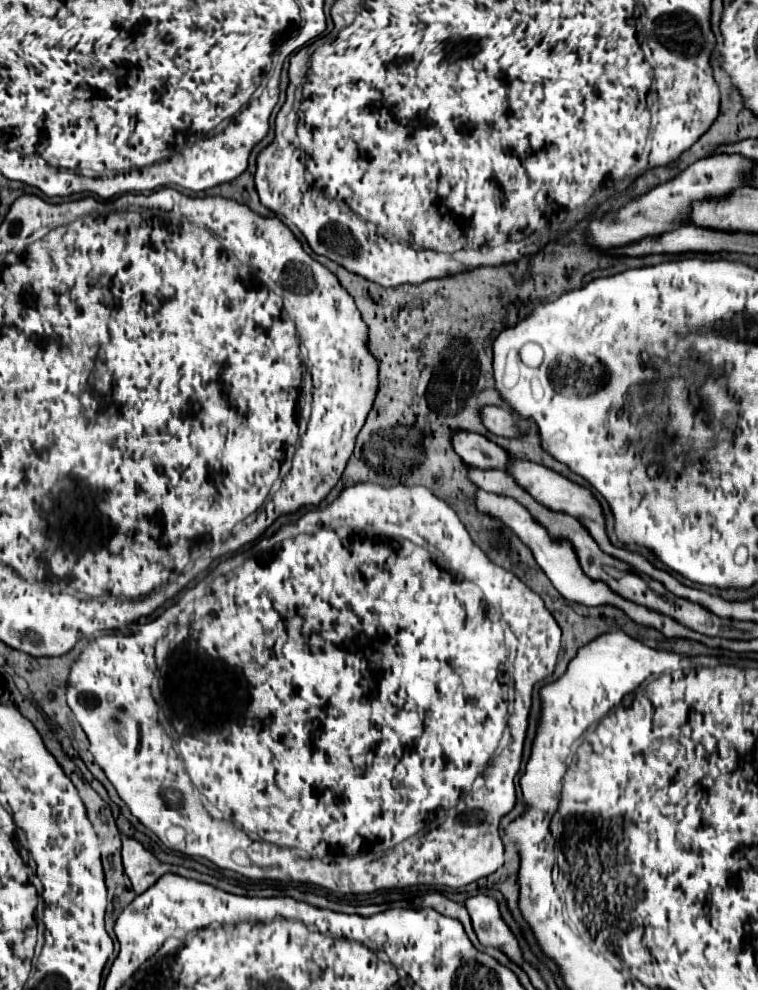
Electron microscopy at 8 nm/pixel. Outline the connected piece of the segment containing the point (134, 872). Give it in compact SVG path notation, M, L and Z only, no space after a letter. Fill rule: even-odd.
M122 835L122 863L128 879L132 881L132 889L136 895L142 895L146 889L150 889L164 873L176 873L182 877L192 877L202 883L214 883L216 879L204 873L198 873L194 869L186 869L180 865L166 865L160 863L150 851L146 851L136 839Z

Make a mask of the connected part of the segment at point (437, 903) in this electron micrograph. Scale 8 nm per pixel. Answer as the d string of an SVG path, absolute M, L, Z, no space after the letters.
M428 893L428 895L422 897L420 907L432 907L432 909L436 909L438 913L442 913L446 917L458 919L464 925L464 929L466 929L466 933L470 937L470 915L468 915L468 911L466 911L466 907L462 903L450 901L440 893Z

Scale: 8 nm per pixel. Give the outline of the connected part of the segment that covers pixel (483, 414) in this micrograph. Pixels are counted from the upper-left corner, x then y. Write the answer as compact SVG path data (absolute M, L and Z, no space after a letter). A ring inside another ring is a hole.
M486 405L480 409L480 419L482 419L482 425L494 435L518 437L518 429L514 427L514 419L510 417L510 411L504 407Z

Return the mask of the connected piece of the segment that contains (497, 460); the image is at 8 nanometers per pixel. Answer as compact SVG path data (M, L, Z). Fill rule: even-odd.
M468 431L452 433L452 449L466 463L480 469L504 469L510 455L488 441L484 435L474 435Z

